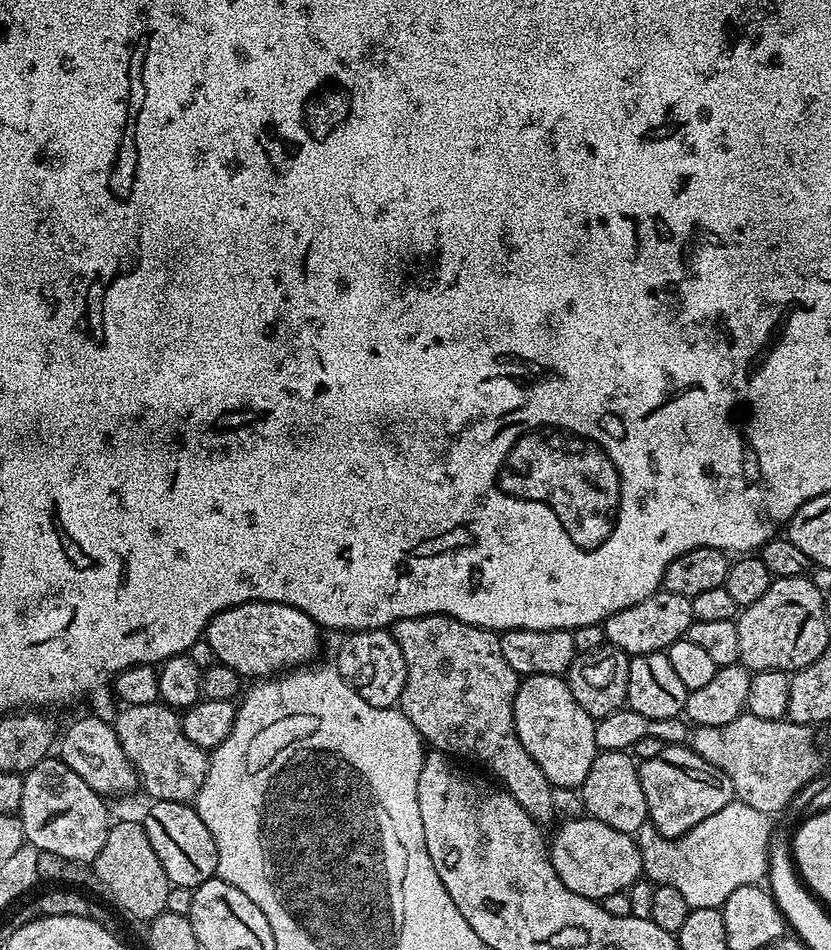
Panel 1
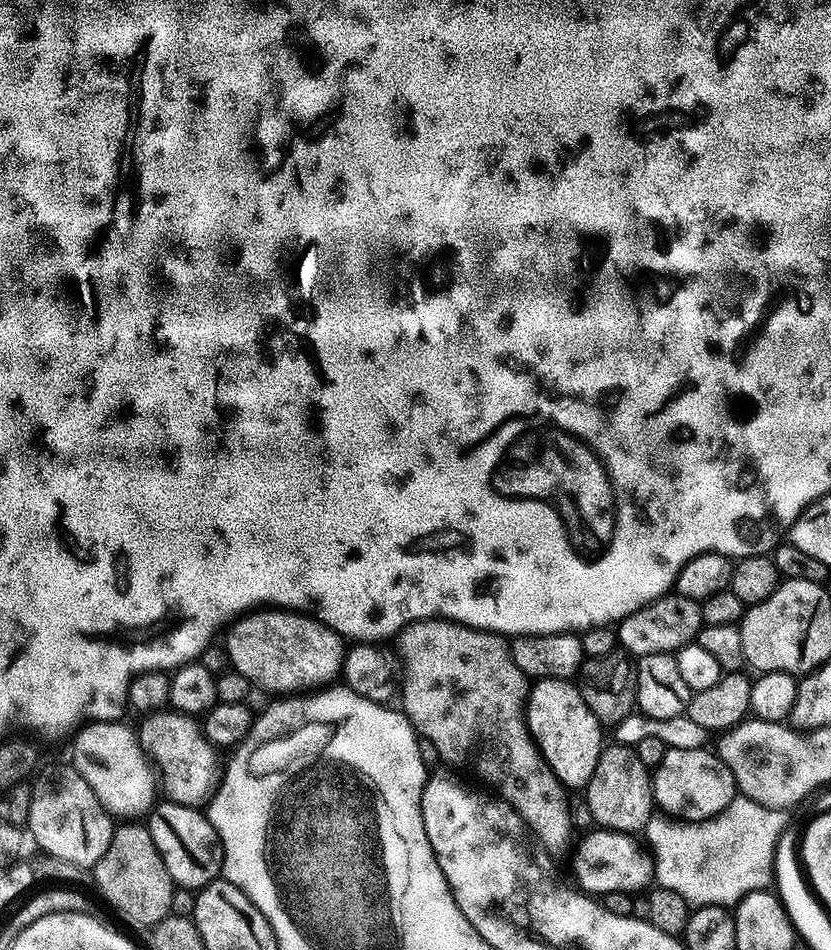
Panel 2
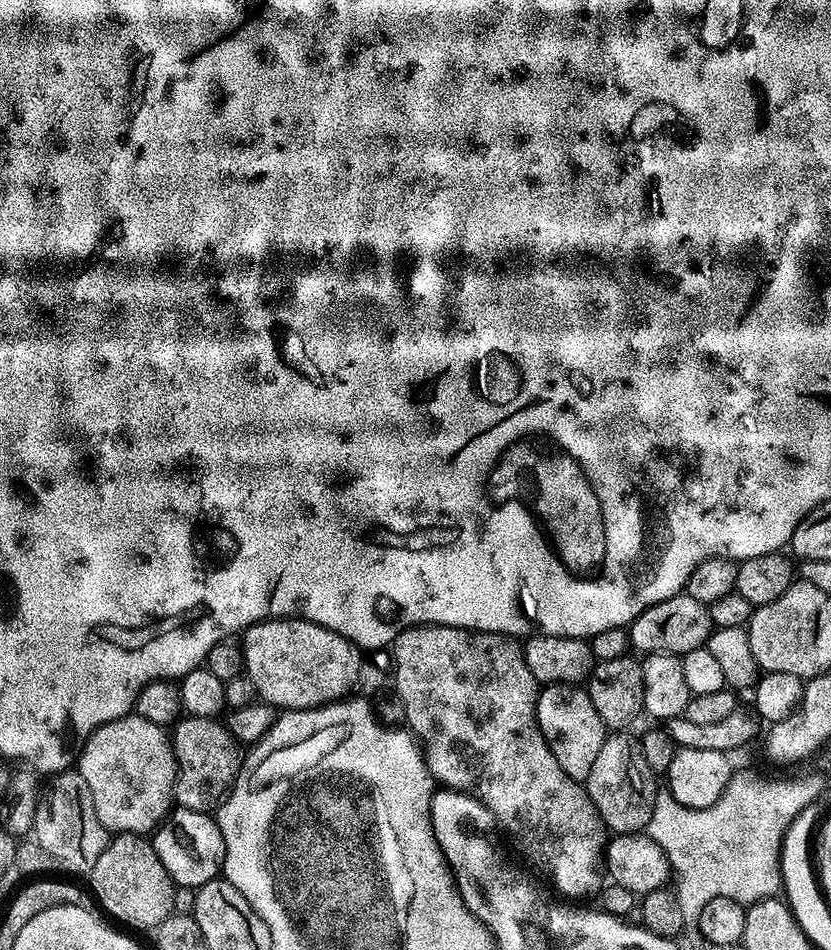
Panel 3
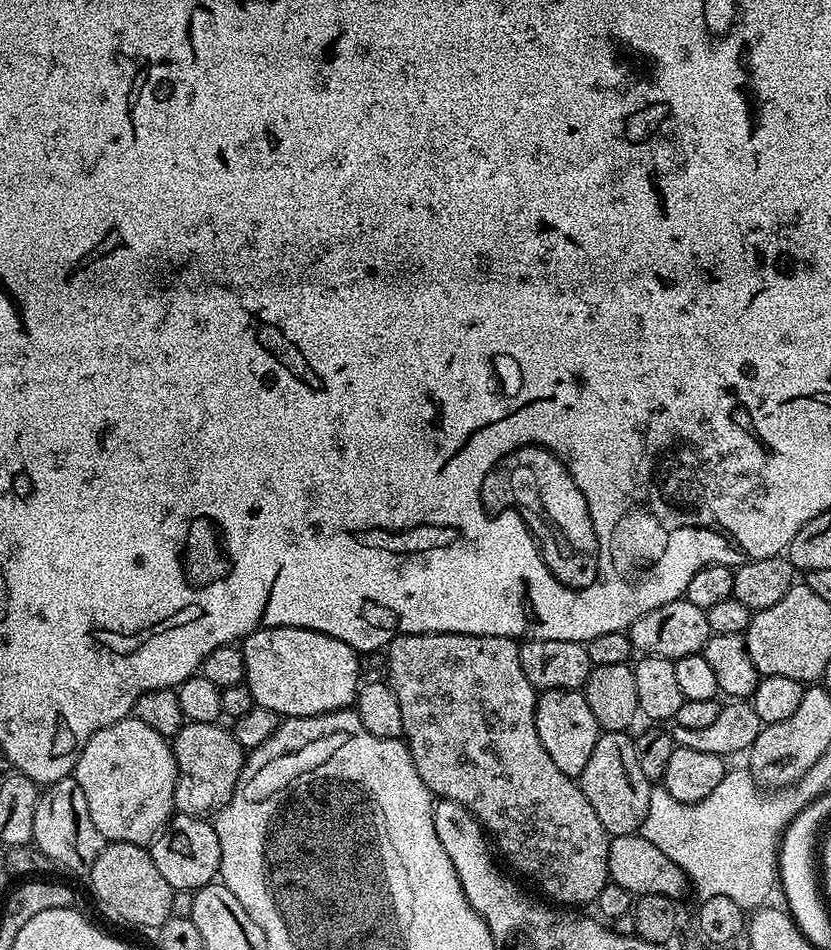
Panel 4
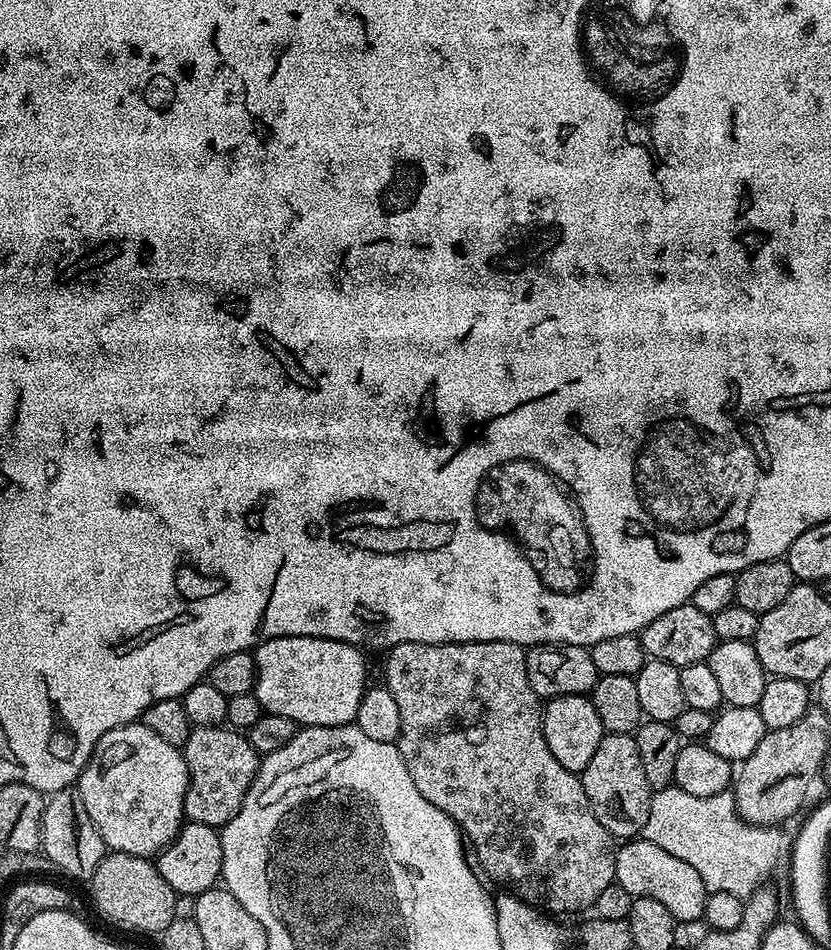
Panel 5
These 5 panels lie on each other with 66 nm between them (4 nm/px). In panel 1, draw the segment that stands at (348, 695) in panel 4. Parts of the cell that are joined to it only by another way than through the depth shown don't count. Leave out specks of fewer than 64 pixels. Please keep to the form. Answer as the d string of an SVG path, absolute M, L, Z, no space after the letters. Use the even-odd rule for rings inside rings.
M247 600L208 621L206 639L217 661L230 666L241 678L272 678L314 659L320 648L320 632L321 625L301 608L274 600Z

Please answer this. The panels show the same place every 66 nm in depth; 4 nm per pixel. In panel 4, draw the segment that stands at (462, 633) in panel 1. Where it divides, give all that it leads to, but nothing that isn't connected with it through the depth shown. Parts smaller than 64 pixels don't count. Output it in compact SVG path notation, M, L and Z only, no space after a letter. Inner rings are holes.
M427 632L396 636L386 645L387 652L386 680L402 710L402 736L422 782L426 782L433 797L453 800L467 808L494 841L495 851L504 855L503 863L533 880L549 901L560 906L595 902L598 894L602 894L602 886L610 882L610 834L598 822L598 814L586 802L579 783L558 770L550 754L546 754L542 738L538 738L538 689L526 678L526 670L522 670L520 644L511 636Z

